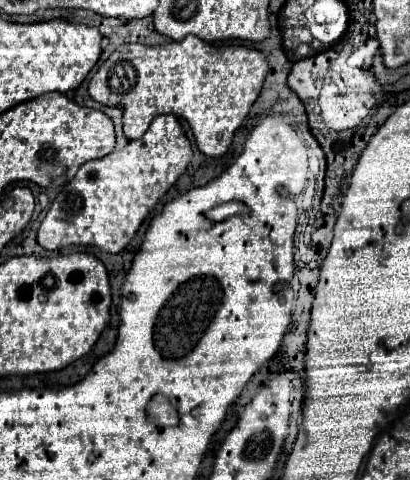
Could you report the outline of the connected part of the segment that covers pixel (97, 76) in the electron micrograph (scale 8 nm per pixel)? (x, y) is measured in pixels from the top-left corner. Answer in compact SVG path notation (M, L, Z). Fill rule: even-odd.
M196 35L158 47L128 43L116 49L94 73L88 93L102 105L122 105L124 135L140 139L156 115L176 115L190 123L196 145L204 155L220 157L228 151L234 131L256 101L268 61L262 51L244 45L212 45Z

